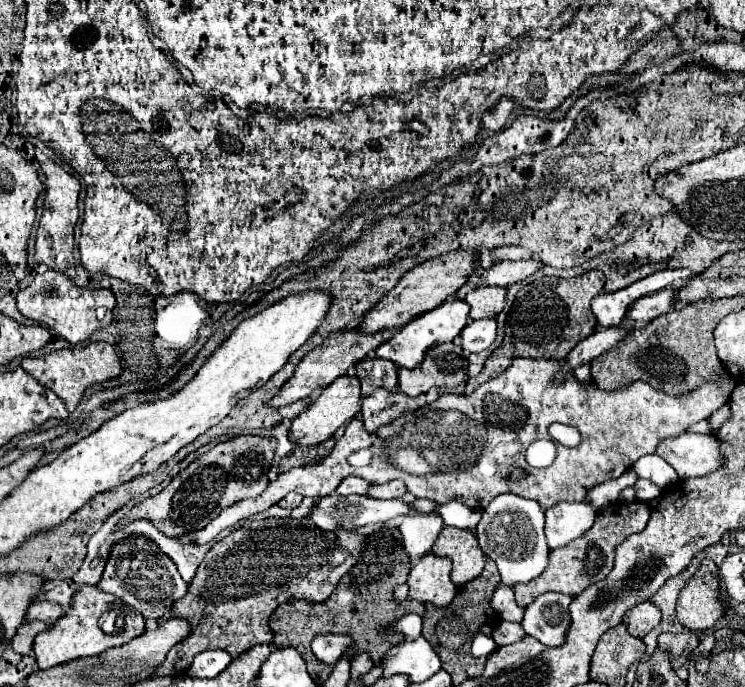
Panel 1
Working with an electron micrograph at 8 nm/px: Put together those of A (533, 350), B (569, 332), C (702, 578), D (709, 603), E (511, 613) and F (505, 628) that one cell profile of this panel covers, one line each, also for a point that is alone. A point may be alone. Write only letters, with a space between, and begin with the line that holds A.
A B
C D
E
F

